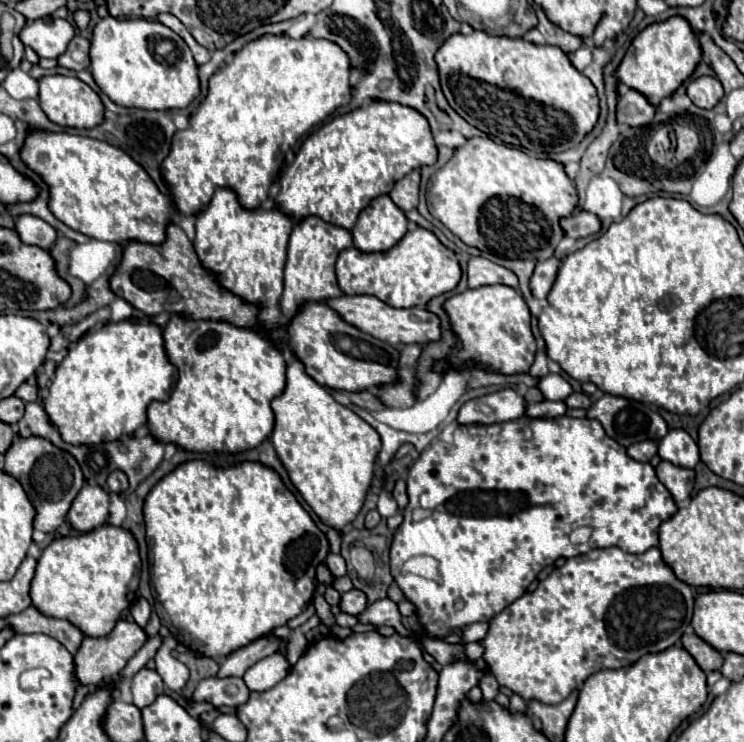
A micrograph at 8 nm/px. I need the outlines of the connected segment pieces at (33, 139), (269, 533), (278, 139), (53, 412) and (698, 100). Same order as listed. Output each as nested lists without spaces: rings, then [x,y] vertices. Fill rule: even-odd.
[[[33,131],[25,139],[21,157],[51,187],[49,209],[67,227],[91,239],[113,243],[143,241],[161,245],[165,241],[173,203],[123,149],[81,135]]]
[[[195,459],[179,465],[175,471],[165,475],[147,495],[145,499],[145,525],[147,525],[147,539],[153,543],[153,573],[151,573],[151,583],[157,593],[159,603],[163,605],[163,611],[169,615],[171,623],[179,629],[179,633],[191,643],[191,649],[197,651],[203,657],[227,657],[229,653],[249,645],[251,641],[267,635],[269,631],[285,625],[289,619],[297,617],[313,599],[313,591],[317,585],[315,579],[315,567],[325,561],[329,553],[329,543],[327,537],[319,531],[311,515],[301,507],[301,503],[295,499],[295,495],[283,485],[281,477],[261,465],[261,463],[241,463],[237,467],[227,467],[227,469],[215,469],[209,463]]]
[[[263,35],[249,41],[235,59],[219,69],[209,79],[209,95],[201,103],[199,111],[191,117],[191,127],[177,131],[173,137],[171,153],[163,161],[161,169],[167,185],[171,187],[173,201],[177,209],[185,215],[199,213],[207,207],[213,191],[219,187],[229,187],[239,195],[239,201],[247,209],[255,209],[269,197],[269,187],[277,179],[285,153],[281,147],[291,147],[309,133],[315,125],[325,121],[337,107],[351,101],[349,85],[351,61],[343,49],[331,41],[301,37],[291,39],[287,35]]]
[[[109,323],[103,329],[83,335],[61,365],[57,367],[57,375],[49,387],[49,395],[43,399],[45,413],[49,421],[59,429],[59,435],[65,443],[71,445],[97,445],[107,441],[117,441],[123,435],[133,435],[147,421],[147,405],[151,401],[167,401],[175,383],[175,367],[169,363],[161,329],[153,323]]]
[[[699,77],[687,87],[689,99],[701,109],[713,109],[723,97],[723,85],[717,77]]]

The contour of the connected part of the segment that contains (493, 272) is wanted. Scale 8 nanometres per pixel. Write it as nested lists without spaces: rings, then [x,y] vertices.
[[[471,257],[467,275],[469,275],[469,287],[471,289],[481,287],[481,285],[497,285],[497,283],[517,289],[515,273],[511,273],[509,269],[497,265],[489,259],[483,259],[483,257]]]

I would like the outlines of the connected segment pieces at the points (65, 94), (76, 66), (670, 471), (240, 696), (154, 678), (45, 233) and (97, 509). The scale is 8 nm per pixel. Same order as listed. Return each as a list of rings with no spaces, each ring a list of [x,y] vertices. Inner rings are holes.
[[[49,75],[39,81],[39,99],[41,109],[45,115],[61,125],[61,127],[75,127],[75,129],[91,129],[103,121],[103,103],[99,95],[81,79],[77,77],[65,77],[65,75]]]
[[[75,35],[67,47],[67,51],[57,59],[57,63],[65,69],[83,71],[89,69],[89,41],[81,35]]]
[[[661,461],[655,467],[655,473],[657,473],[659,481],[671,493],[671,497],[675,499],[675,503],[681,503],[681,501],[689,499],[691,489],[693,489],[693,483],[695,483],[695,471],[693,469],[675,467],[669,461]]]
[[[209,677],[203,679],[195,693],[193,701],[207,701],[215,707],[227,705],[227,707],[237,707],[249,699],[249,689],[243,679],[239,677]]]
[[[141,667],[139,673],[133,677],[131,691],[133,691],[133,705],[143,709],[143,707],[151,705],[155,701],[155,697],[165,691],[165,683],[155,669]]]
[[[33,215],[17,217],[15,229],[19,231],[23,243],[37,245],[43,249],[51,249],[55,245],[55,239],[57,239],[57,231],[49,223],[45,223],[39,217],[33,217]]]
[[[85,485],[71,503],[67,523],[75,531],[91,531],[105,523],[109,515],[109,493],[99,485]]]

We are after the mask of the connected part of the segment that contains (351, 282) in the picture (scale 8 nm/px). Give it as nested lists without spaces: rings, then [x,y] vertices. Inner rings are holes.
[[[423,227],[407,231],[395,247],[383,253],[363,253],[355,247],[343,249],[335,269],[343,293],[375,295],[391,307],[423,307],[433,297],[455,289],[461,279],[461,267],[455,253]]]

